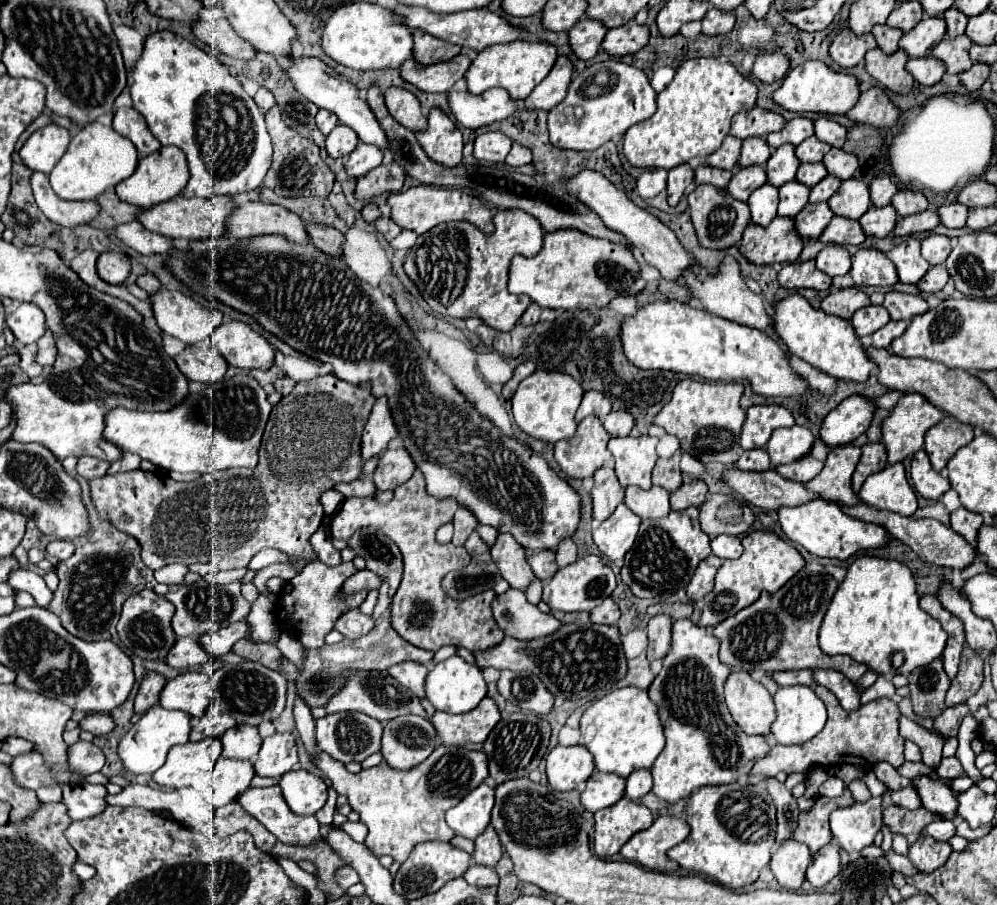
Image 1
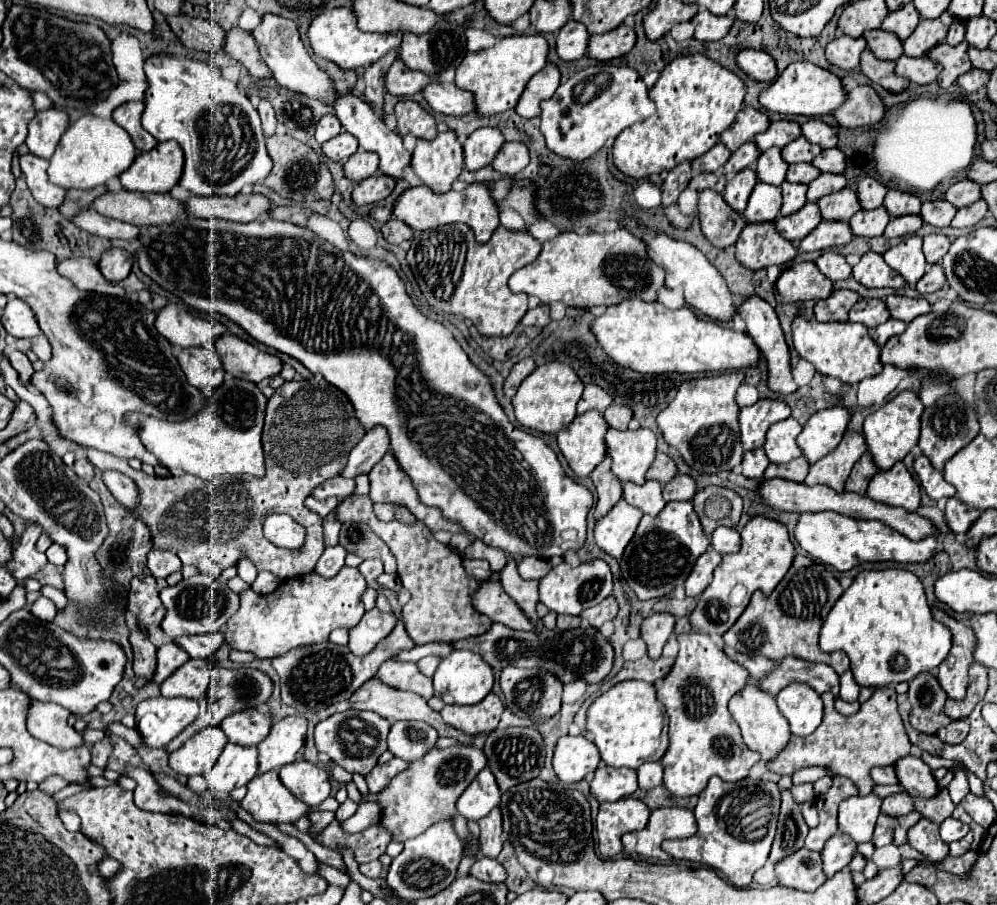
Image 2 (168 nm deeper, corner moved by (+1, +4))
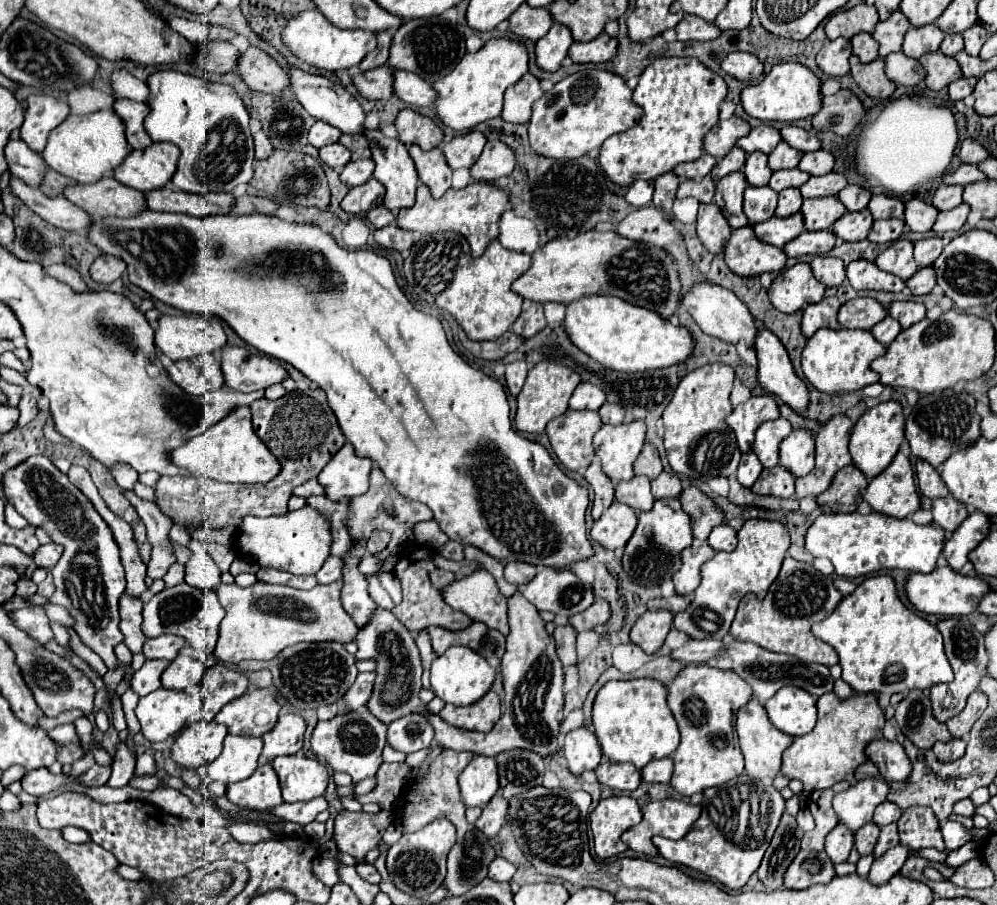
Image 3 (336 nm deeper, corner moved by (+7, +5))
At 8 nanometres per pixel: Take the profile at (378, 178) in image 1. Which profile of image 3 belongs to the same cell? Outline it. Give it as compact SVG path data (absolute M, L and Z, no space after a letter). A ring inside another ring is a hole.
M369 179L367 183L349 189L347 197L343 199L343 209L353 215L367 213L369 209L381 205L383 197L385 197L383 185L377 179Z

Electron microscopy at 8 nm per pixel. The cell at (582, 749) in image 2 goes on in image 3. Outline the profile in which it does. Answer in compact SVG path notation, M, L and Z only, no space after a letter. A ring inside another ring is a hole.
M579 727L565 735L563 757L567 761L567 769L573 775L581 775L583 771L591 771L601 761L601 747L595 739L595 733L587 727Z

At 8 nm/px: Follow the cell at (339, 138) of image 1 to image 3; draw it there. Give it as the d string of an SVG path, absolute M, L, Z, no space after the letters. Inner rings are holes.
M331 143L319 149L319 157L323 163L331 165L331 167L343 167L349 159L351 159L351 151L347 147L343 147L341 143Z

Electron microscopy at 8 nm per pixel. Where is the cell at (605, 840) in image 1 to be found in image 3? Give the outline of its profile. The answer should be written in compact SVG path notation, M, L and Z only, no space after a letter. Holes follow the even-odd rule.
M607 797L599 801L589 819L595 853L599 859L609 859L627 849L621 833L641 821L641 807L633 797Z

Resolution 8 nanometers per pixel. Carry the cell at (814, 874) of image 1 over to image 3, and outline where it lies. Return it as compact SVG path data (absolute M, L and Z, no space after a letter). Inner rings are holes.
M841 823L827 835L825 839L825 853L829 855L829 859L837 865L847 861L851 849L853 849L853 833L847 831L847 827L843 827Z

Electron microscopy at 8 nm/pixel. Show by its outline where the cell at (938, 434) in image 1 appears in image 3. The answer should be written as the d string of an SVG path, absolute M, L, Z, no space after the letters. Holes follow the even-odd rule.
M945 389L941 393L921 395L917 405L913 407L911 415L907 417L905 425L905 437L911 445L911 453L919 459L925 459L933 467L939 467L951 453L975 443L981 437L979 431L979 413L975 411L975 399L973 395L953 389Z

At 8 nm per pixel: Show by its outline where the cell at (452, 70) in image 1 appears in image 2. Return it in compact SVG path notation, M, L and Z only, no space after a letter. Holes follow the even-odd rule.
M395 60L395 64L389 68L389 74L385 78L385 88L393 96L411 96L415 92L421 92L429 82L431 78L425 76L423 72L409 70L401 60Z

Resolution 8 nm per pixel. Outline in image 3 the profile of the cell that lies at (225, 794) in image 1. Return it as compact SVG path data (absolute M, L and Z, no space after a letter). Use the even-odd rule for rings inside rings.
M227 735L223 753L207 765L207 779L225 785L247 779L257 769L257 757L261 753L263 741L259 737Z

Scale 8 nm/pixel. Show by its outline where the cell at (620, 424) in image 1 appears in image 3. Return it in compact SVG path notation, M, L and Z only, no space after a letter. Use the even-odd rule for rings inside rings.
M605 403L599 409L599 415L601 415L601 421L605 425L621 425L623 417L625 417L625 409L621 405L615 405L615 403Z

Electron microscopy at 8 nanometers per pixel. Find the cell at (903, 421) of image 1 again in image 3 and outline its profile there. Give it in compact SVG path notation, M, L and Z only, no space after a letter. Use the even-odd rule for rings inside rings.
M899 401L879 403L877 407L863 413L853 427L849 451L851 451L855 467L859 467L867 477L879 475L893 461L903 439L905 439L905 415L903 415L901 403Z

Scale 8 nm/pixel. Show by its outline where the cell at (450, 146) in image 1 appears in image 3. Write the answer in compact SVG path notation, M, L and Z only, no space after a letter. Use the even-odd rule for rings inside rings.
M411 145L409 153L415 161L421 183L425 183L431 189L431 195L439 199L451 187L451 167L447 165L443 151L439 147L431 151L423 151Z

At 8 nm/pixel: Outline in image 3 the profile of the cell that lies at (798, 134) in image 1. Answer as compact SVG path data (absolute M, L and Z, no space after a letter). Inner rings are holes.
M759 125L747 137L741 137L737 141L737 147L741 147L745 153L763 151L763 153L769 155L777 147L779 141L781 141L781 133L775 127L771 127L771 125Z

